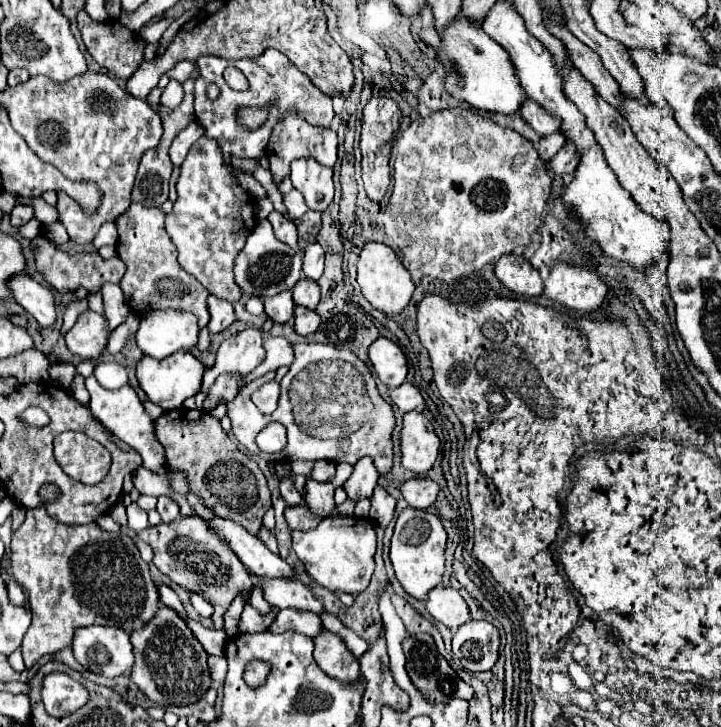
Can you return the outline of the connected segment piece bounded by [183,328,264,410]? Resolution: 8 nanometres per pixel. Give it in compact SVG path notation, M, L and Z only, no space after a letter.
M246 328L236 336L230 336L220 344L216 352L216 364L204 373L201 390L184 402L184 408L202 410L204 399L218 374L222 372L248 374L258 364L262 364L262 360L264 360L264 346L262 346L262 332L258 328Z

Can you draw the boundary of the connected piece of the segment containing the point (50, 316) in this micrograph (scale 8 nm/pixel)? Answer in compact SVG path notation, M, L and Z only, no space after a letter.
M14 274L8 282L12 298L36 318L36 322L46 328L52 326L56 320L56 310L54 310L54 294L50 288L38 284L36 280L28 278L26 274Z

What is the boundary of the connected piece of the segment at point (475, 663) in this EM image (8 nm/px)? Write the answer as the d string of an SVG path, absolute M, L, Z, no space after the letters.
M470 620L458 628L452 638L452 652L460 658L464 670L486 672L498 660L500 634L494 624Z

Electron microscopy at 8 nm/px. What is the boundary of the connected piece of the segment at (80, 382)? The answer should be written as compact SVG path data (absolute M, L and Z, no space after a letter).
M76 374L74 376L74 380L72 380L72 384L70 384L70 394L78 400L78 402L82 402L82 404L88 404L88 400L90 400L90 394L86 394L86 386L84 386L84 378L80 376L80 374Z

